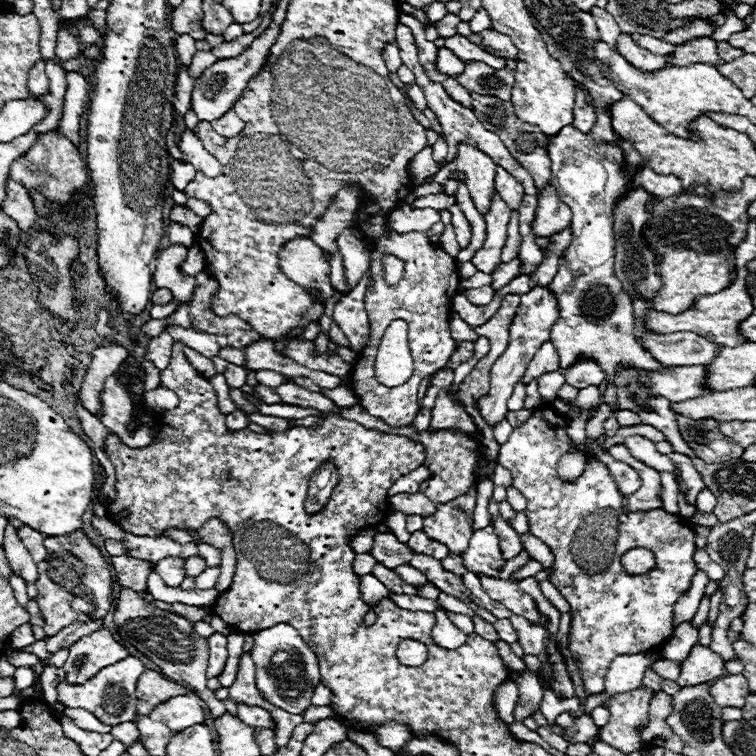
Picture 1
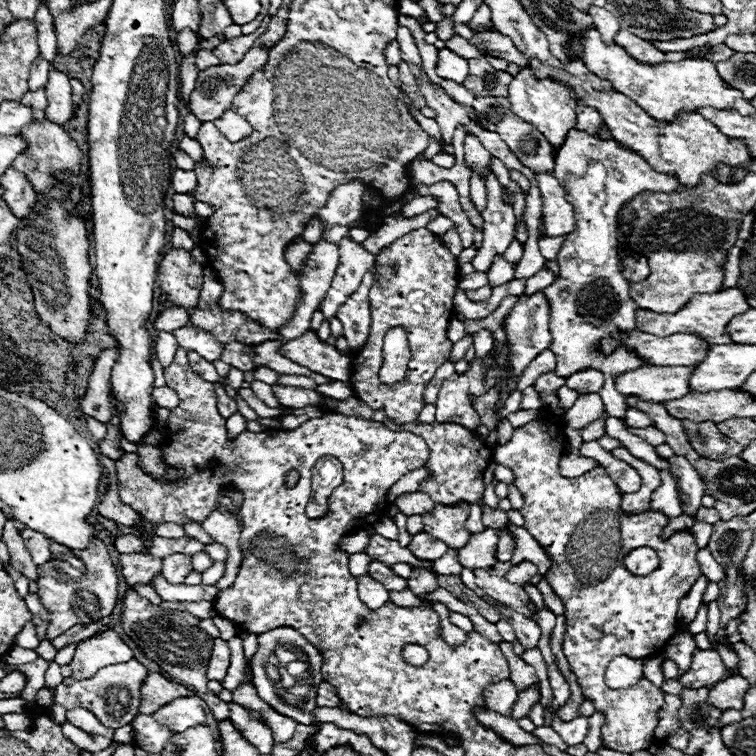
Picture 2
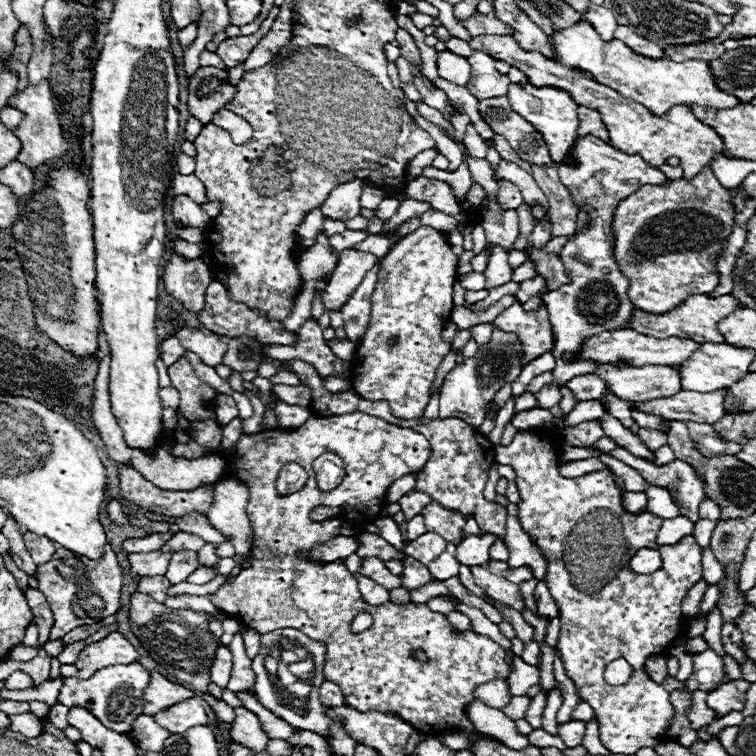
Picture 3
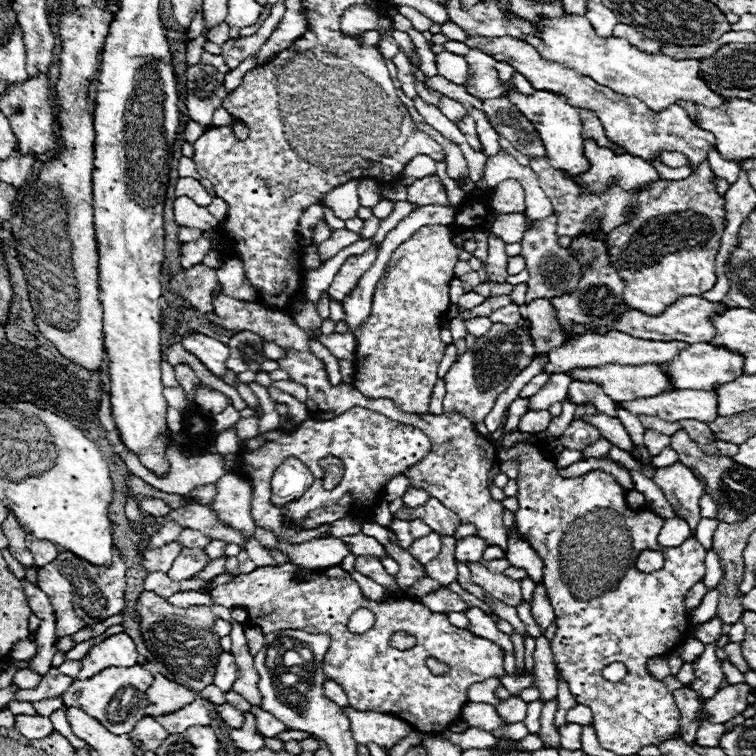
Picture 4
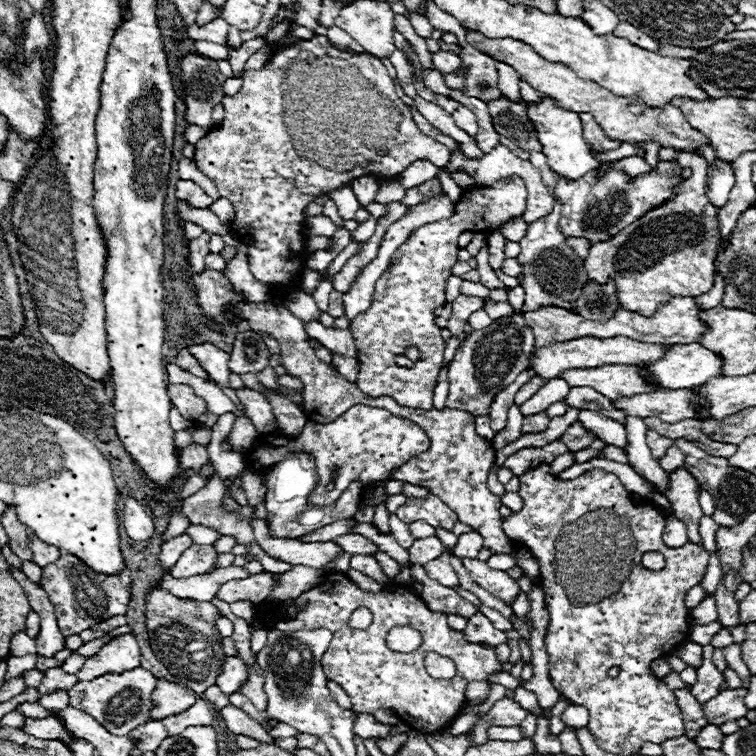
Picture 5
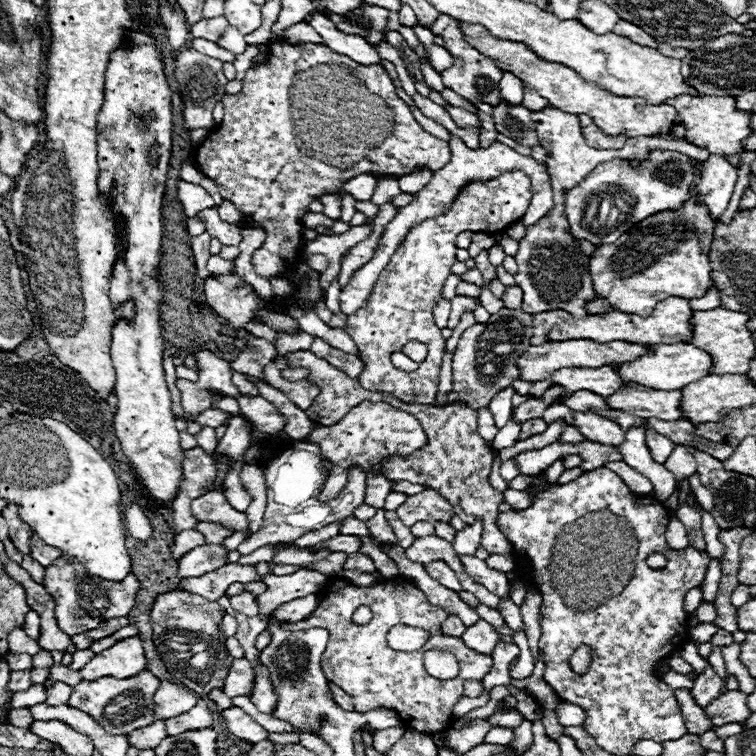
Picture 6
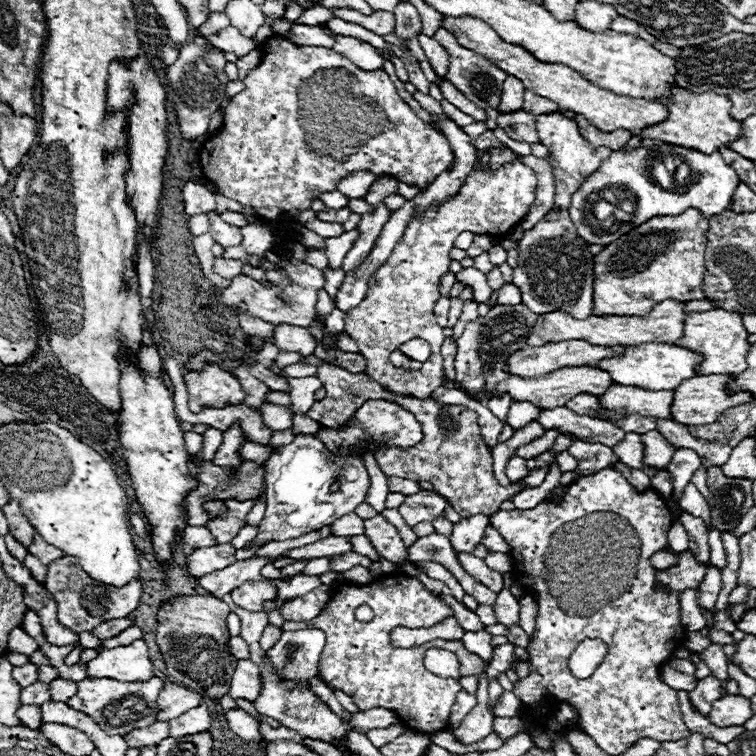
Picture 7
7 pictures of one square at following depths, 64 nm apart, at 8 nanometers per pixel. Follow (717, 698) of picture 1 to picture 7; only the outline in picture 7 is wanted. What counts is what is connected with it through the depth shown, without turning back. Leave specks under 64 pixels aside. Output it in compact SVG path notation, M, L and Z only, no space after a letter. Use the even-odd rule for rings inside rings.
M726 694L720 700L712 702L712 710L708 712L708 718L716 726L742 726L752 716L750 700L744 696Z

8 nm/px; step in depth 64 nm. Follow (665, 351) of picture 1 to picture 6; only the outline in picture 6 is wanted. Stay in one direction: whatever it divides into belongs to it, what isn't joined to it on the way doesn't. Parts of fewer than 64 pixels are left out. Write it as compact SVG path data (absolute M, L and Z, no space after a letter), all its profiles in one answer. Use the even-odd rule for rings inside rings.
M564 340L564 342L546 342L542 346L530 346L520 358L520 378L528 382L536 380L546 380L550 378L556 370L560 368L600 368L604 364L624 364L624 362L634 362L640 356L648 354L648 346L644 344L630 344L624 340L614 340L614 342L594 342L594 340Z

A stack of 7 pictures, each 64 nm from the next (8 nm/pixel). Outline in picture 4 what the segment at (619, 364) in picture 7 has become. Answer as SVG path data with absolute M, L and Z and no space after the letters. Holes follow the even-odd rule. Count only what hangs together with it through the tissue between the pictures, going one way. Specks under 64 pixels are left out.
M696 344L696 346L690 346L684 354L680 354L680 358L676 358L676 362L666 362L662 368L668 372L668 376L676 388L710 392L716 386L720 386L724 382L732 382L744 374L744 356L730 352L726 348L720 348L720 346Z

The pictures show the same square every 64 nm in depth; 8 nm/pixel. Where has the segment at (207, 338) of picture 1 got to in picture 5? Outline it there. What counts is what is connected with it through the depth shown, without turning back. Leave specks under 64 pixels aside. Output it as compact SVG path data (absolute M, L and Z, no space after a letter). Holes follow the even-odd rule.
M204 342L204 344L190 344L188 346L188 352L196 356L196 360L202 364L202 368L208 372L210 380L220 384L220 386L228 386L228 376L230 376L230 370L228 370L228 358L230 354L220 350L218 346L210 344L210 342Z

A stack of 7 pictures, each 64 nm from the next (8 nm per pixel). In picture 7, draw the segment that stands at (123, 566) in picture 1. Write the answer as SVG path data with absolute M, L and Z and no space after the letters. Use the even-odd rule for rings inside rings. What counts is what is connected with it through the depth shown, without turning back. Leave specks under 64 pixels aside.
M196 526L196 528L186 528L182 532L182 538L180 538L182 544L190 546L190 548L202 548L202 546L214 546L214 538L212 534L204 528L204 526Z

